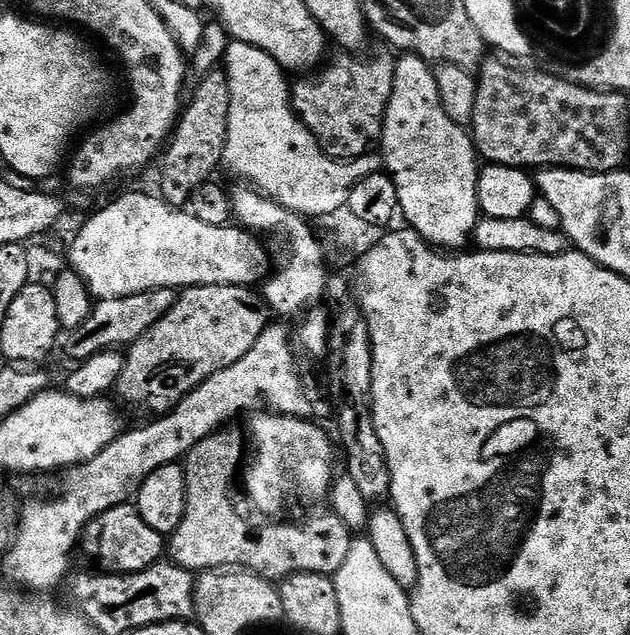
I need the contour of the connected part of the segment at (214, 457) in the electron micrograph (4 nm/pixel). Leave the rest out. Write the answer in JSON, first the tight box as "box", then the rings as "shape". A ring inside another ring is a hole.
{"box":[166,430,354,582],"shape":[[[217,430],[212,435],[207,436],[202,442],[198,442],[198,446],[194,446],[194,450],[190,450],[187,456],[182,461],[182,467],[184,470],[184,477],[186,478],[186,514],[182,514],[182,522],[178,526],[178,530],[174,530],[170,539],[166,544],[166,552],[170,557],[171,563],[182,566],[187,572],[193,574],[199,574],[202,572],[210,572],[213,570],[247,570],[250,572],[257,572],[262,578],[273,582],[279,582],[287,578],[287,576],[293,576],[299,572],[305,572],[306,574],[322,574],[323,576],[335,577],[338,570],[342,570],[343,564],[346,562],[346,558],[350,555],[350,546],[354,539],[354,534],[346,526],[346,522],[342,522],[342,518],[338,518],[336,513],[331,510],[325,510],[320,512],[317,516],[308,516],[305,520],[300,520],[297,524],[276,524],[280,522],[264,522],[268,524],[251,524],[244,516],[239,516],[238,513],[232,509],[232,500],[228,497],[228,491],[232,488],[232,479],[235,478],[235,468],[240,464],[240,444],[236,441],[236,436],[229,430]]]}

